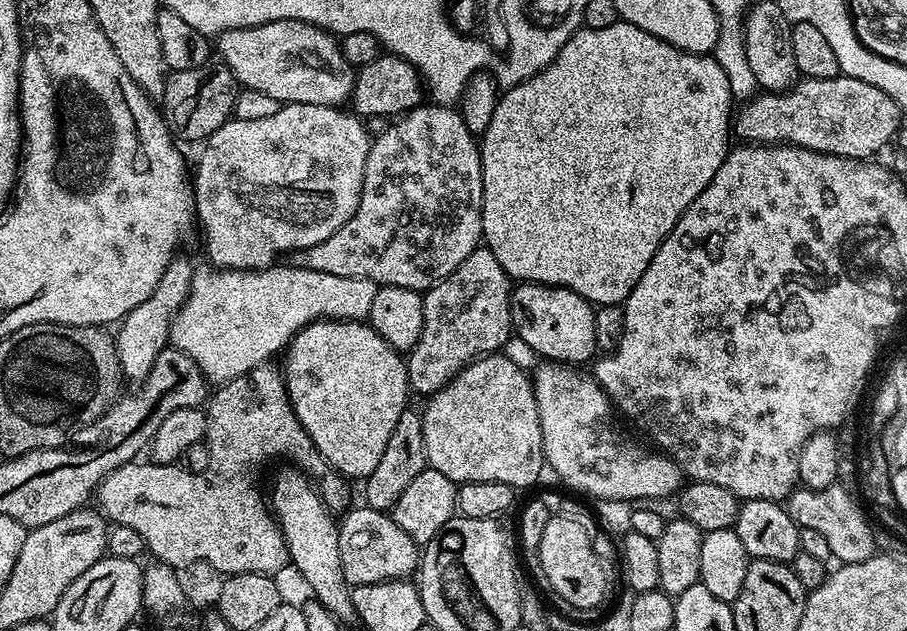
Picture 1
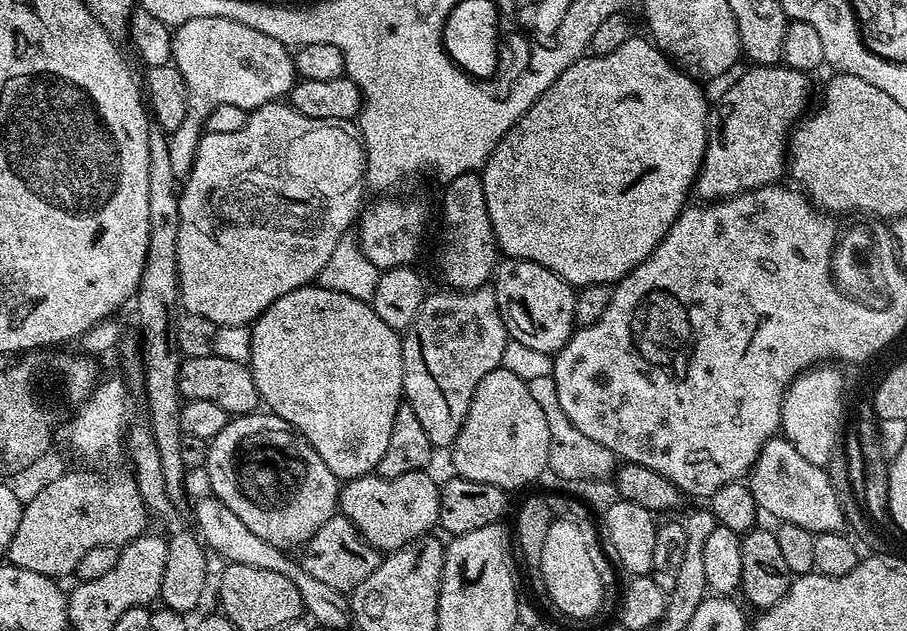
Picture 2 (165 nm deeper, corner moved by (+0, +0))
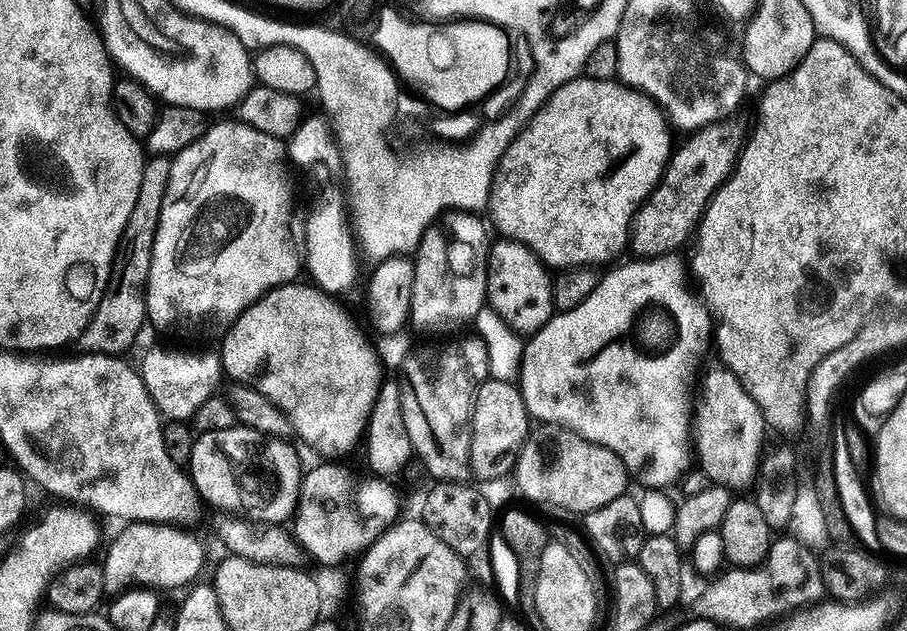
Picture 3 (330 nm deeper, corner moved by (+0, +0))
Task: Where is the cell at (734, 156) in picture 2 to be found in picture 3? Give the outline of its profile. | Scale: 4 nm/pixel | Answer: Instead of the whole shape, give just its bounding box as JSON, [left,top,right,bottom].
[630,118,746,258]

